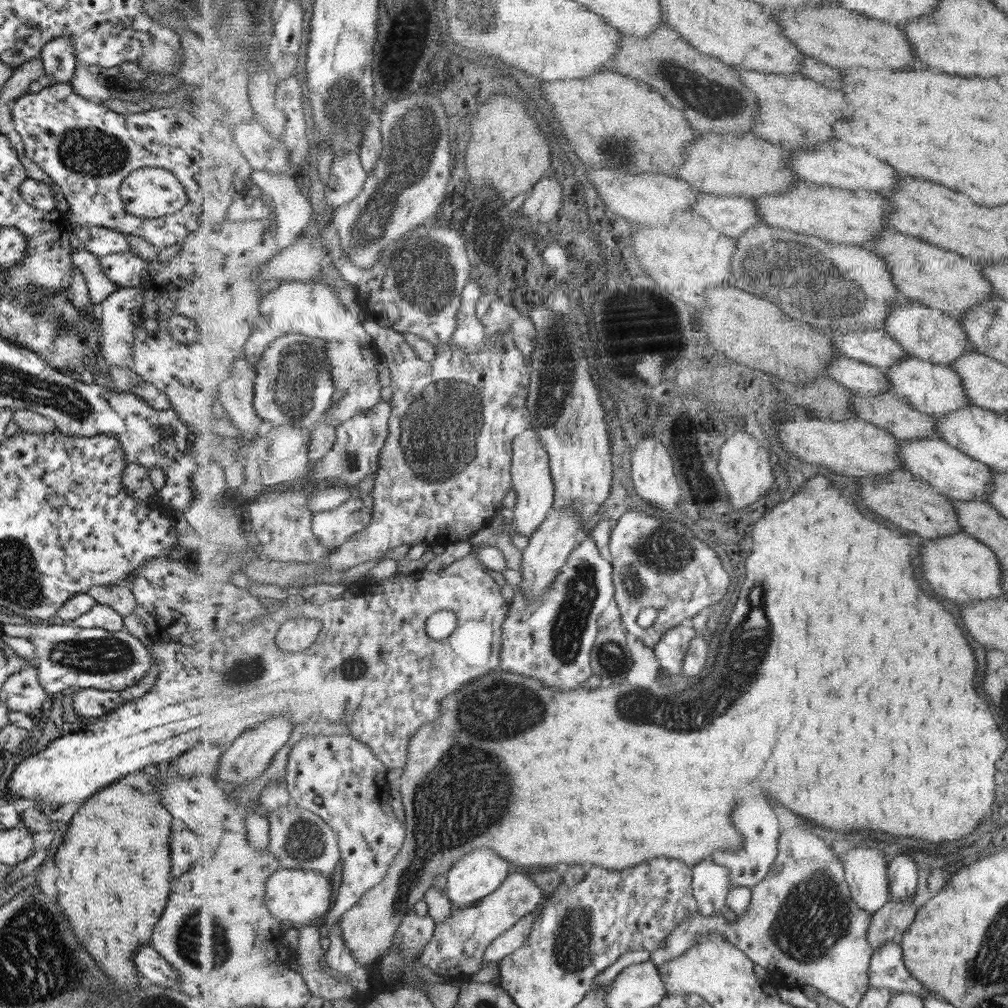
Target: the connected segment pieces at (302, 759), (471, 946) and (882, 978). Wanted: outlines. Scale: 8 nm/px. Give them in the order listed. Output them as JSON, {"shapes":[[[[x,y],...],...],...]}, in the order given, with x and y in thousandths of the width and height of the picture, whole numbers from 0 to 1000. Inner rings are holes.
{"shapes":[[[[348,728],[301,732],[291,741],[283,773],[291,800],[320,811],[336,827],[339,876],[323,912],[323,920],[328,923],[362,885],[382,871],[394,846],[400,841],[403,818],[394,813],[388,799],[386,808],[382,808],[378,786],[384,782],[383,758],[374,752],[366,739]]],[[[510,865],[488,888],[477,892],[467,901],[449,899],[446,911],[434,915],[429,935],[420,943],[419,956],[439,969],[460,969],[475,964],[481,958],[481,945],[489,934],[531,904],[540,890],[539,883],[531,877],[527,866]]],[[[890,934],[876,936],[865,947],[862,971],[866,980],[882,981],[889,986],[905,984],[918,991],[925,988],[924,982],[902,964],[897,940]]]]}

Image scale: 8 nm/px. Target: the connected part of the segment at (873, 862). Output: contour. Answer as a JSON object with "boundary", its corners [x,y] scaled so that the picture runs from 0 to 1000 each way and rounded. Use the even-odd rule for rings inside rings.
{"boundary":[[[868,837],[848,838],[838,849],[839,872],[846,891],[865,907],[884,893],[882,857]]]}

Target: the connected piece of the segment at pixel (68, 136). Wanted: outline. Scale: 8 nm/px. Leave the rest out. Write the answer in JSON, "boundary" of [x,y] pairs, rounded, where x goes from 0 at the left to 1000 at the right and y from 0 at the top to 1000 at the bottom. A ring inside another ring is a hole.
{"boundary":[[[69,82],[51,83],[37,92],[21,93],[11,104],[10,114],[14,128],[18,131],[23,144],[25,155],[34,161],[49,177],[57,183],[64,199],[66,210],[61,215],[66,224],[103,225],[118,229],[118,231],[141,235],[148,242],[157,247],[180,241],[186,232],[201,224],[201,220],[195,217],[195,159],[201,159],[201,155],[195,155],[195,143],[201,143],[201,123],[191,121],[191,115],[182,109],[170,109],[170,107],[150,107],[134,113],[118,113],[108,109],[102,103],[94,103],[84,96],[78,95]],[[138,167],[163,167],[174,175],[181,187],[184,187],[185,196],[189,200],[177,211],[177,213],[160,217],[136,216],[126,212],[117,192],[121,179],[132,169]]]}

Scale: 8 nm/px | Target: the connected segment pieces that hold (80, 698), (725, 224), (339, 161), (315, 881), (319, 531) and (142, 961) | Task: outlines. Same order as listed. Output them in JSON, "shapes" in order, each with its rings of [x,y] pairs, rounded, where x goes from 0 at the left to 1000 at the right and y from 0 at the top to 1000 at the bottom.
{"shapes":[[[[152,654],[149,665],[142,671],[136,681],[120,686],[96,685],[94,683],[74,685],[74,692],[70,696],[72,705],[78,710],[95,712],[110,708],[116,700],[132,696],[148,686],[154,678],[156,655]]],[[[701,191],[695,194],[689,208],[709,222],[713,220],[722,234],[739,234],[745,227],[758,223],[751,212],[751,200],[745,195]]],[[[344,150],[328,162],[322,197],[331,209],[350,200],[362,187],[365,173],[357,152]]],[[[279,861],[265,874],[263,895],[270,908],[294,921],[311,918],[328,899],[328,870],[315,863]]],[[[351,491],[336,504],[312,511],[312,527],[325,543],[336,543],[350,531],[362,526],[369,517],[370,504],[364,504],[358,494]]],[[[148,937],[140,938],[134,941],[132,947],[132,957],[135,965],[143,973],[176,981],[176,963],[166,956],[159,946],[156,946]]]]}

